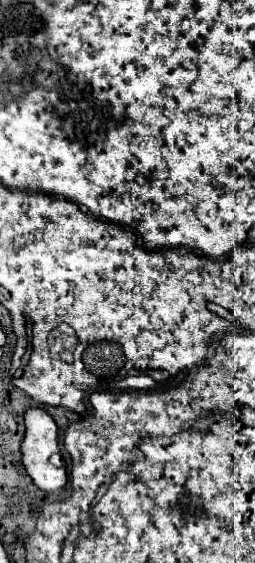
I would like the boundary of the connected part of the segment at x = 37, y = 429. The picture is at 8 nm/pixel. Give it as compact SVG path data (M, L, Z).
M27 409L25 413L25 439L21 443L21 451L23 451L23 465L27 469L27 475L33 479L33 483L49 493L49 495L59 495L63 493L65 485L67 485L67 471L65 465L59 463L57 455L61 457L61 449L59 449L59 435L57 435L57 425L51 419L51 415L43 409Z

